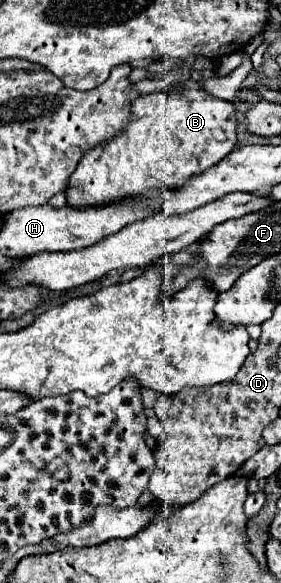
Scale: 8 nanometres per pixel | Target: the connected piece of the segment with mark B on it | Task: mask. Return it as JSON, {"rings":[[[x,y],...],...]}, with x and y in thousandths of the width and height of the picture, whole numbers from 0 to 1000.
{"rings":[[[683,136],[641,139],[612,156],[577,153],[577,156],[491,163],[491,170],[470,173],[463,194],[470,197],[441,225],[342,249],[285,273],[235,324],[249,355],[363,352],[384,345],[420,345],[434,338],[520,331],[541,321],[569,321],[577,328],[598,328],[605,321],[648,321],[683,300],[754,286],[754,276],[797,273],[804,262],[819,262],[840,252],[840,221],[847,221],[840,180],[826,173],[797,173],[740,163],[712,149],[712,139],[683,139]]]}

